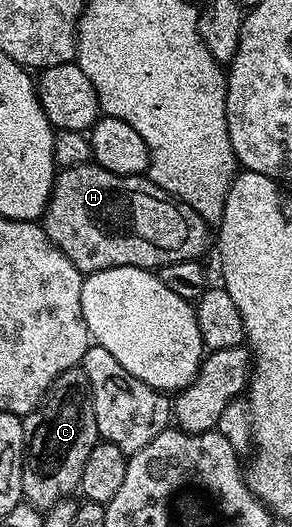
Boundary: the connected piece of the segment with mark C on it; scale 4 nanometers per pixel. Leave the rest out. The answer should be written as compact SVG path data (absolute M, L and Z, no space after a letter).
M76 366L65 370L55 379L51 384L50 390L43 398L43 402L38 404L31 413L25 417L22 417L23 422L23 434L25 437L25 455L23 458L23 500L26 503L32 504L33 507L40 510L48 510L57 506L57 502L68 499L79 487L81 482L81 474L85 470L85 462L89 458L89 454L93 454L93 446L100 443L99 431L97 430L97 418L93 414L93 398L91 397L91 387L89 386L89 378L85 374L85 370L81 366Z

